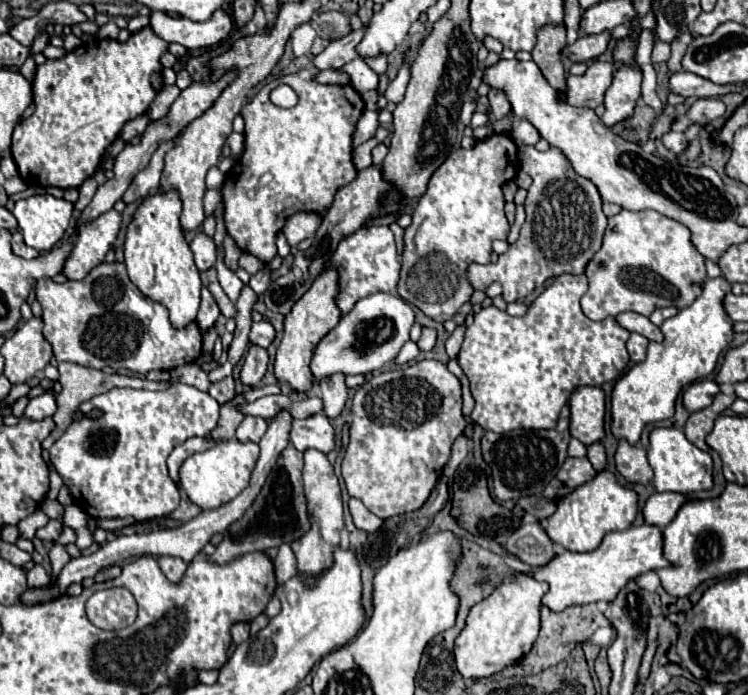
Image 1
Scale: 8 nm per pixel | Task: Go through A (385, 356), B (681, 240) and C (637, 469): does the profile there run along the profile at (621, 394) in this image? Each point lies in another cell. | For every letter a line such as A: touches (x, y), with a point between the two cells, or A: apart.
A: apart
B: touches (696, 296)
C: touches (628, 442)

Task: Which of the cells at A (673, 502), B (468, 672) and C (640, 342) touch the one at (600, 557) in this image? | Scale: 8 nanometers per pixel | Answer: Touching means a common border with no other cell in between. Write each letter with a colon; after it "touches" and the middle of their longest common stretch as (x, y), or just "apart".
A: touches (653, 524)
B: touches (540, 581)
C: apart

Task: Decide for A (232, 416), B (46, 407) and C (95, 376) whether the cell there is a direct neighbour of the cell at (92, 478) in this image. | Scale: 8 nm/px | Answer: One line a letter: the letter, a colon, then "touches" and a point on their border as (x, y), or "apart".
A: touches (217, 421)
B: apart
C: touches (125, 386)

